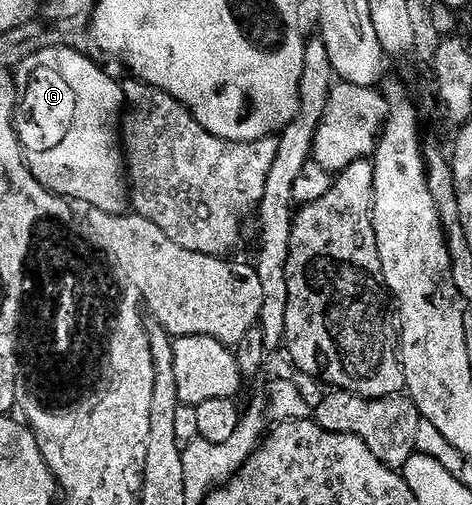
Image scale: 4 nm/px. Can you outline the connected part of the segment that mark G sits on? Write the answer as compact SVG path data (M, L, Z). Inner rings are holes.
M50 49L42 57L42 62L30 73L30 82L24 85L24 92L20 97L20 112L16 117L16 128L18 131L18 141L22 145L22 151L26 155L26 163L30 166L32 175L40 182L45 189L51 193L71 202L83 201L86 205L91 205L91 210L99 213L109 213L111 215L122 215L128 209L128 170L124 156L124 146L122 144L122 122L124 120L124 110L127 108L126 91L121 84L117 85L104 70L97 60L89 61L82 53L77 53L74 49Z

